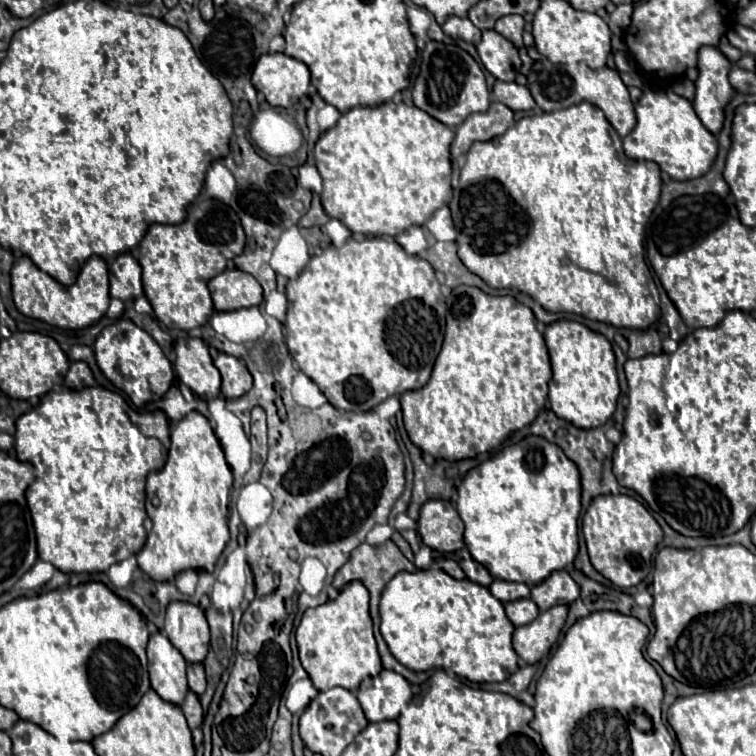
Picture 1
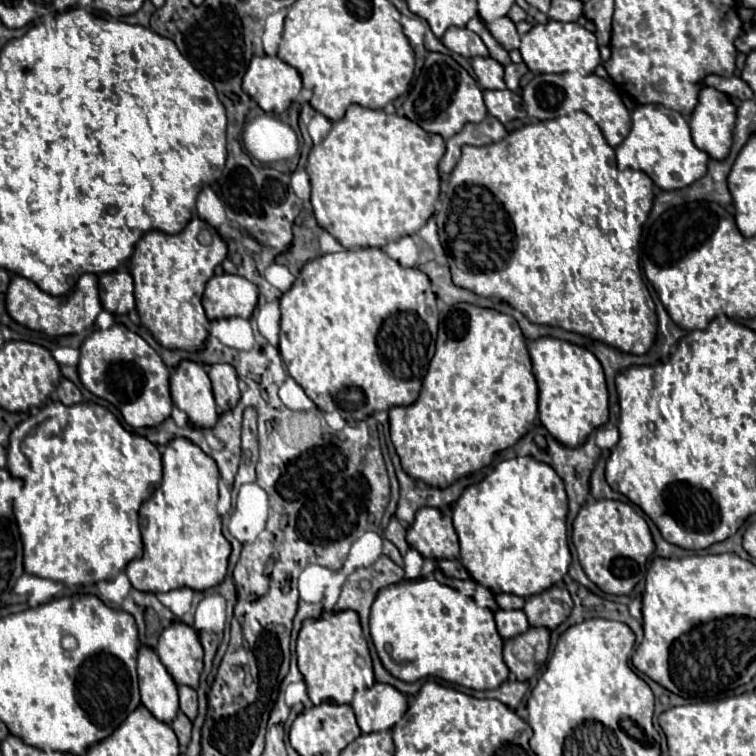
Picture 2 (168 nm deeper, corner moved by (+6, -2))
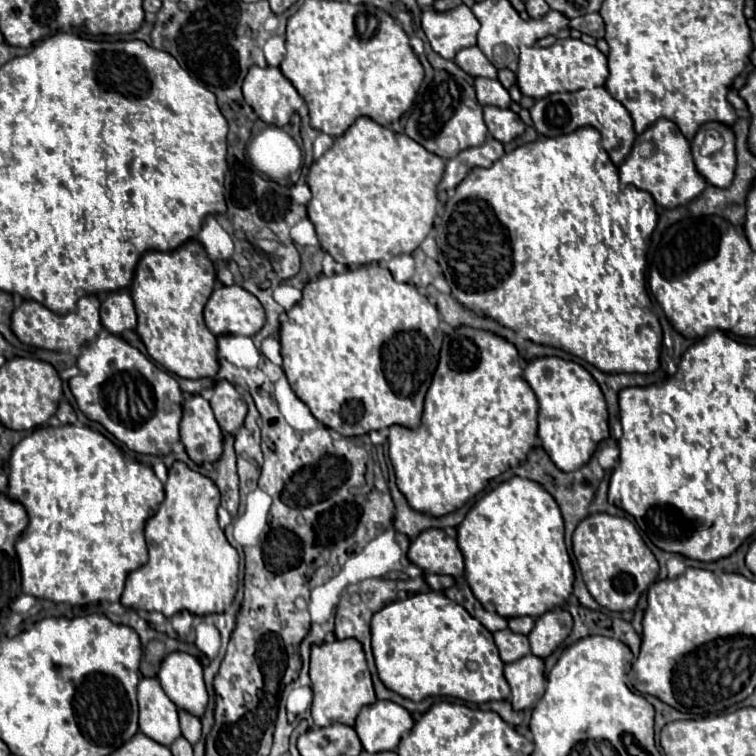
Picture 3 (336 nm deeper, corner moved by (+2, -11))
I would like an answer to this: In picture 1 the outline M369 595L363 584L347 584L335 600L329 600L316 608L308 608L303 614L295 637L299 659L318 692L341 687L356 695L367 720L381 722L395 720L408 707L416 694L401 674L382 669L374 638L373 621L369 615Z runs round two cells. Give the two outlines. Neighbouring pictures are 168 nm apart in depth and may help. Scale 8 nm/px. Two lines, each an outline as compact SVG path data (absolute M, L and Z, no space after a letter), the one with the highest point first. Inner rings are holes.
M347 584L335 600L303 614L295 637L299 659L318 692L341 687L356 693L363 680L379 675L382 662L377 652L373 621L369 615L369 595L363 584Z
M382 669L379 675L363 680L355 695L370 723L397 721L401 711L416 696L415 693L411 694L411 690L414 690L414 686L401 674Z

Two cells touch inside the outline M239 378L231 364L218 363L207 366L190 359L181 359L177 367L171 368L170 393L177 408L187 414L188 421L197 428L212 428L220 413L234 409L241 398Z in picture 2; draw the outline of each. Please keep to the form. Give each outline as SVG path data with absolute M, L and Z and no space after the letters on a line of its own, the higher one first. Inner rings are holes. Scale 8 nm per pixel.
M181 359L177 367L171 368L170 393L174 405L185 412L188 421L197 428L212 428L217 423L220 413L218 413L211 381L204 365L194 360Z
M218 363L207 366L207 371L218 413L234 409L241 398L235 368L231 364Z

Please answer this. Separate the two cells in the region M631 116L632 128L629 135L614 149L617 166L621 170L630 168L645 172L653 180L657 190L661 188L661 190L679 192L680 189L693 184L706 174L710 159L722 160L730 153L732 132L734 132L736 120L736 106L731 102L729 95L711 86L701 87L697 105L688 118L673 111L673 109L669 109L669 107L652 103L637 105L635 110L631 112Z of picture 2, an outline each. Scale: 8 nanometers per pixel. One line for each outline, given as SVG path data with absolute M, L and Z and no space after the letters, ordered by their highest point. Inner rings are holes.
M702 86L697 105L687 119L697 148L707 152L710 159L722 160L729 155L736 120L736 106L731 102L729 95L711 86Z
M650 103L637 105L631 116L629 135L614 149L617 166L621 170L641 170L653 180L657 190L675 190L675 193L706 174L710 156L695 146L688 119L681 113Z

